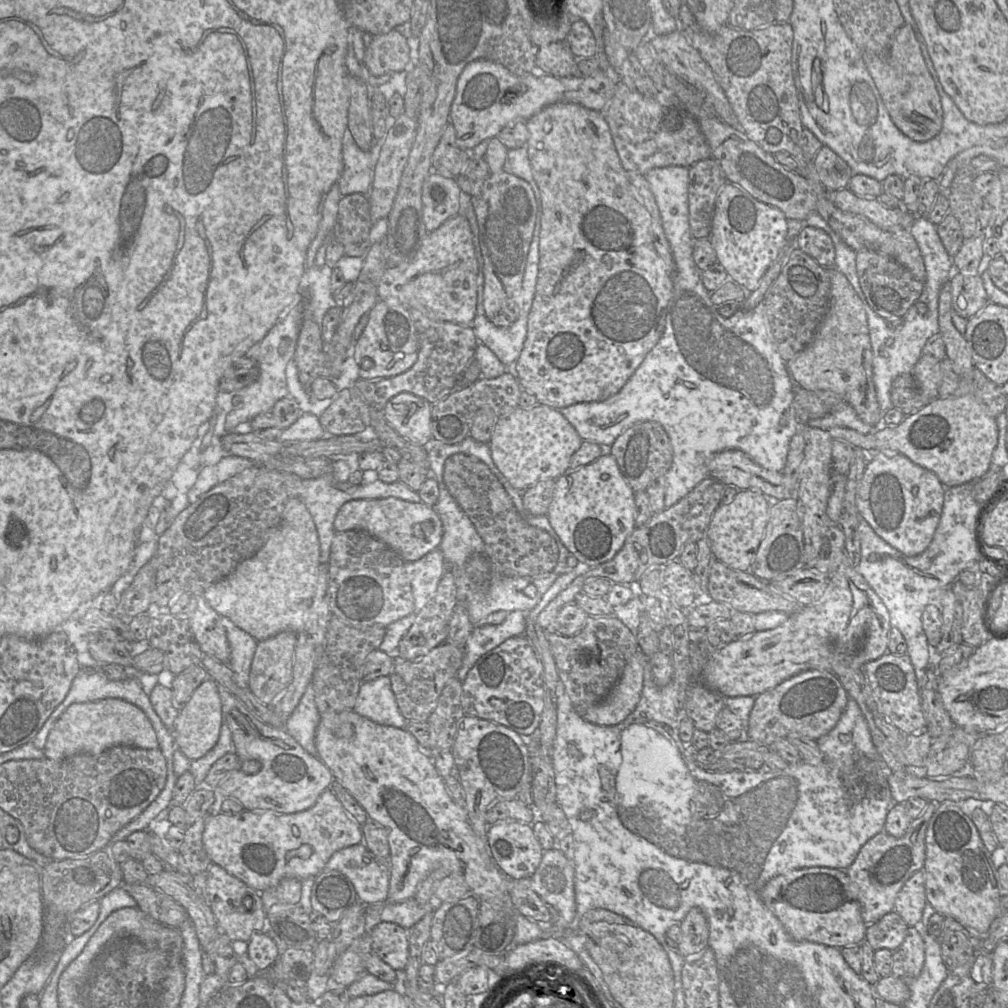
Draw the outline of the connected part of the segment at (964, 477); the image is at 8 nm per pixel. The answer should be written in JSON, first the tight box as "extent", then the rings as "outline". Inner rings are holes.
{"extent":[828,395,999,488],"outline":[[[964,395],[936,398],[918,412],[906,416],[898,426],[885,427],[876,433],[861,434],[841,427],[830,428],[828,432],[833,439],[847,442],[854,448],[902,454],[933,472],[945,488],[950,488],[975,482],[988,472],[999,431],[996,418],[987,413],[986,407],[973,395]]]}

